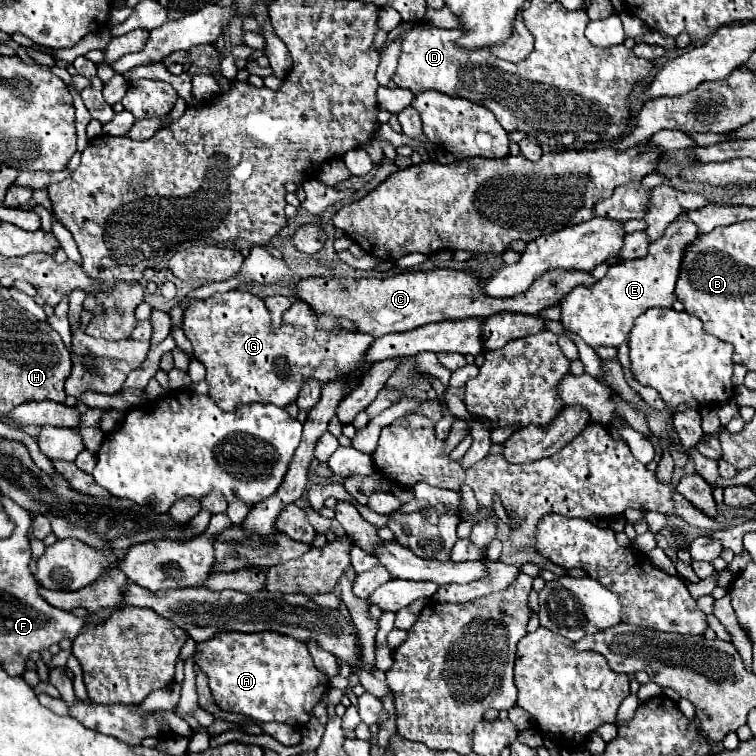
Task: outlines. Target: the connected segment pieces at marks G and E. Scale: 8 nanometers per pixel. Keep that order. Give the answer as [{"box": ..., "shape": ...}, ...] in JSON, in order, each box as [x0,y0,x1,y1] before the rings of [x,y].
[{"box":[184,290,372,410],"shape":[[[232,290],[216,294],[208,300],[192,300],[188,310],[184,312],[184,334],[194,346],[194,358],[206,366],[210,396],[222,410],[234,410],[236,406],[246,402],[270,402],[286,408],[296,400],[302,380],[316,378],[326,384],[332,378],[354,374],[356,368],[360,368],[362,374],[368,372],[364,356],[372,344],[372,338],[368,334],[358,334],[356,330],[350,330],[350,326],[344,326],[340,334],[326,334],[324,330],[316,328],[316,318],[318,316],[312,314],[312,310],[304,302],[294,302],[292,308],[284,312],[278,332],[272,332],[270,312],[266,310],[264,300],[250,292]]]},{"box":[560,212,700,348],"shape":[[[682,212],[666,230],[658,242],[650,244],[646,258],[626,260],[610,266],[608,274],[592,288],[576,286],[560,304],[562,324],[566,330],[580,336],[592,348],[596,346],[618,346],[628,342],[628,334],[634,320],[652,306],[672,306],[676,300],[674,286],[680,274],[680,264],[686,248],[700,236],[698,226]]]}]

